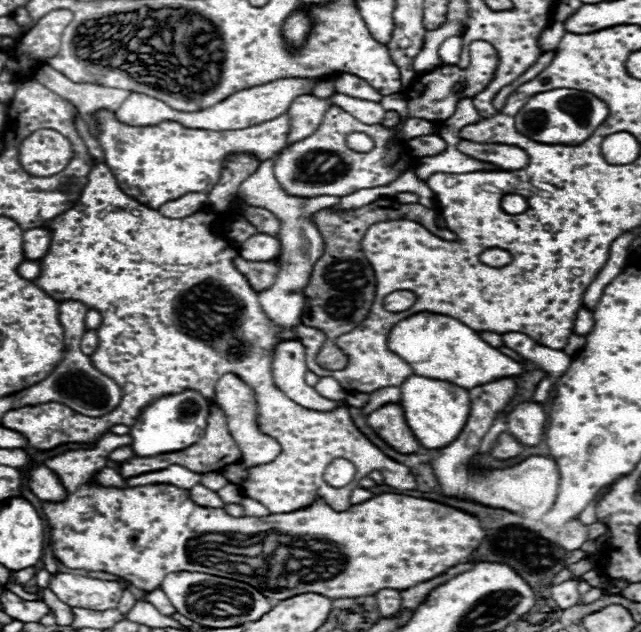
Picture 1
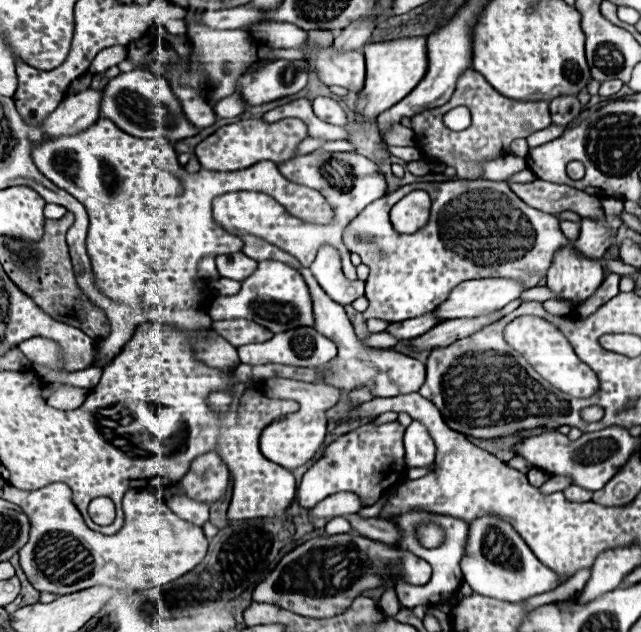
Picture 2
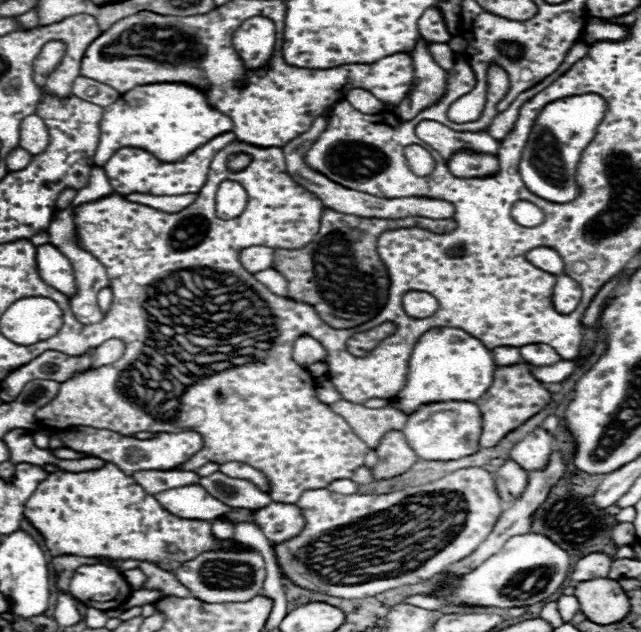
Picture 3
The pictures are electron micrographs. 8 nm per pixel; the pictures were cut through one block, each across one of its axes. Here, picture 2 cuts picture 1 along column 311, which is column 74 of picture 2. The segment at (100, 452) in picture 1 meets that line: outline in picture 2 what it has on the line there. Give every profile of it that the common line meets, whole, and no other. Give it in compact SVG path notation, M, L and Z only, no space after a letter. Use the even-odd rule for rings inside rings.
M56 482L40 490L18 492L6 484L4 500L18 504L32 520L32 532L20 550L20 566L30 584L40 592L58 596L74 594L92 586L112 586L126 592L164 586L190 572L206 556L208 540L200 526L178 518L160 498L148 492L128 490L124 496L124 526L114 536L94 532L72 504L72 492Z

